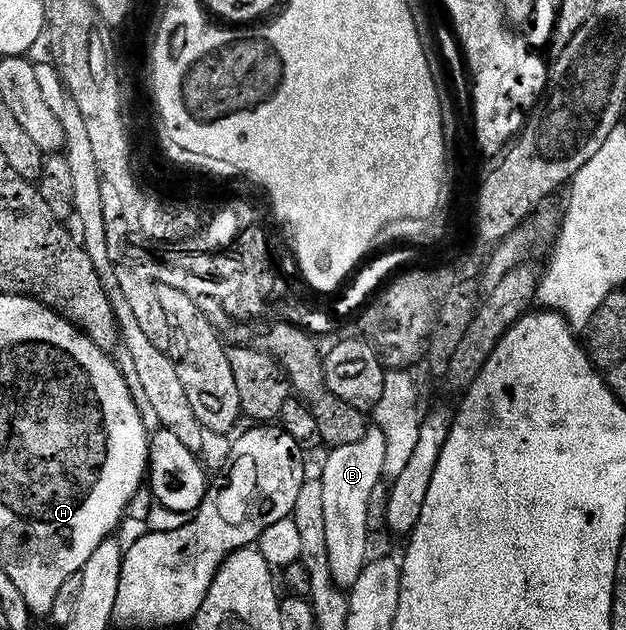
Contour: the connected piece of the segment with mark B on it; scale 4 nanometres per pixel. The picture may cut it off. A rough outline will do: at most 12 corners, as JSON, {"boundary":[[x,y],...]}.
{"boundary":[[386,436],[335,447],[319,475],[333,584],[370,561],[366,508]]}

